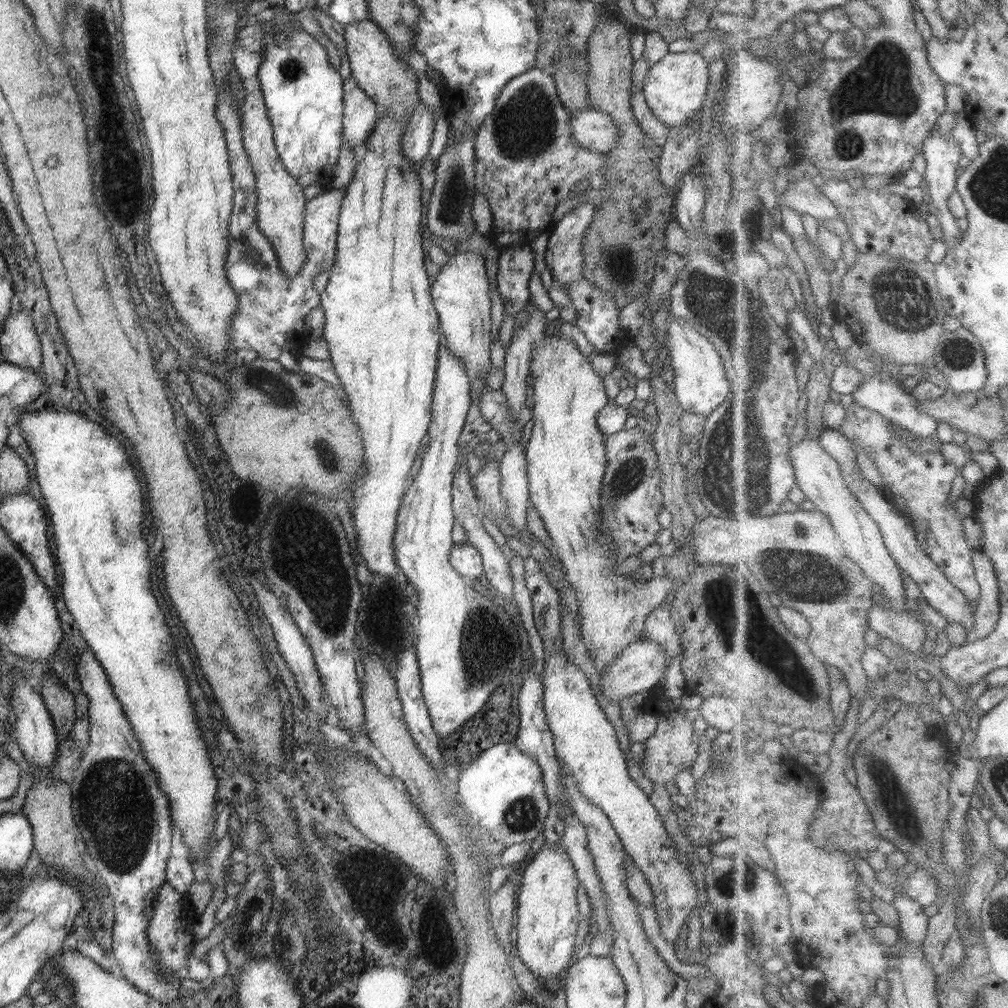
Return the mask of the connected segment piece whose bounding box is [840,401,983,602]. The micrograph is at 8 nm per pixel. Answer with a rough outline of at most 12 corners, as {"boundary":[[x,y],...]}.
{"boundary":[[855,401],[840,431],[883,489],[926,520],[925,551],[979,601],[976,552],[948,498],[962,469],[916,454],[898,423]]}

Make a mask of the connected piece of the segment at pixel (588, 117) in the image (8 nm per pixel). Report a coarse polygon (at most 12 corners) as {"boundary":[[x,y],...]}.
{"boundary":[[594,108],[570,112],[572,138],[610,152],[618,125]]}

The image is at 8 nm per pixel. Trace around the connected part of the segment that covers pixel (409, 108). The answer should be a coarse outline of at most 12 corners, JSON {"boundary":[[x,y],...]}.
{"boundary":[[371,19],[344,25],[351,75],[378,112],[408,122],[417,77]]}

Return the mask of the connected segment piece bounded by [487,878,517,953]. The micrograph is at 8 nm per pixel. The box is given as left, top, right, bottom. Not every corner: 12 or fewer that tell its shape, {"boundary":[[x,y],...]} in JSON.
{"boundary":[[512,879],[489,895],[492,928],[510,953],[516,916]]}

